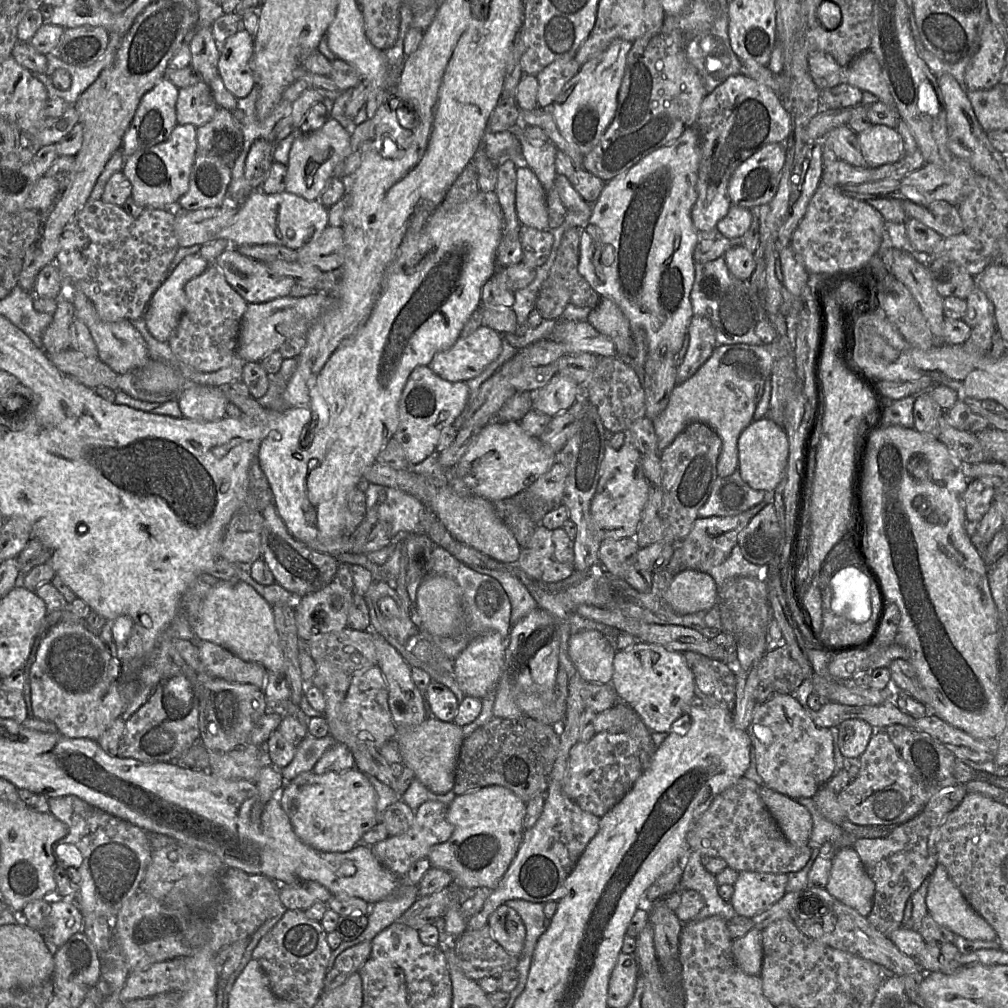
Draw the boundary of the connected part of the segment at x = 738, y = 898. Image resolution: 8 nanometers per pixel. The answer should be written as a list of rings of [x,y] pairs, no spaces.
[[[739,872],[730,903],[737,916],[752,918],[778,902],[787,883],[787,874]]]

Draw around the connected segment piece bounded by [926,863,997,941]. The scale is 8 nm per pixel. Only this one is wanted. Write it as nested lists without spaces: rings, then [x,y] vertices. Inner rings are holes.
[[[938,863],[930,877],[926,896],[928,913],[939,924],[950,929],[954,934],[970,940],[993,941],[997,934],[992,926],[967,902],[966,898],[951,879],[943,864]]]

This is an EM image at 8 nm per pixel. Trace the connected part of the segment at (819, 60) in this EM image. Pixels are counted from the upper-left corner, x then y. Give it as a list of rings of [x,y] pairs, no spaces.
[[[824,52],[812,53],[809,57],[809,70],[819,90],[846,83],[846,68]]]

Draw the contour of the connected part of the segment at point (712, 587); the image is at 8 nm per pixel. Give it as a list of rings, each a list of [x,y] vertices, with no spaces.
[[[682,570],[673,577],[664,598],[679,614],[709,610],[718,603],[717,584],[708,573]]]

